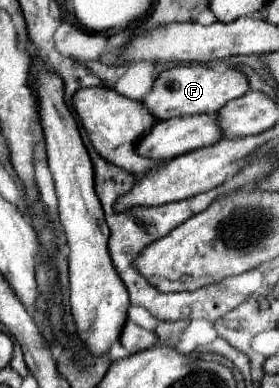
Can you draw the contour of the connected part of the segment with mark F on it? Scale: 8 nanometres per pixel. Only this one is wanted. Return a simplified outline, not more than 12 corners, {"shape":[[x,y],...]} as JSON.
{"shape":[[176,65],[142,103],[158,121],[216,115],[248,91],[236,69]]}

